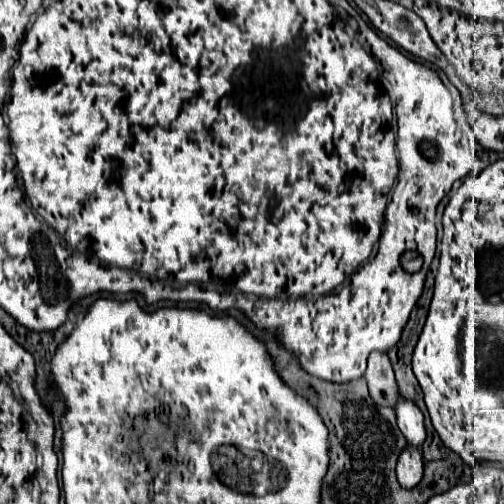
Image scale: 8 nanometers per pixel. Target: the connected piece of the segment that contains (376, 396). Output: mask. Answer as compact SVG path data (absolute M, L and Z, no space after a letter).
M375 351L371 353L367 361L367 371L365 371L367 387L371 393L371 399L381 405L381 407L395 407L397 401L397 383L393 375L393 367L387 355Z

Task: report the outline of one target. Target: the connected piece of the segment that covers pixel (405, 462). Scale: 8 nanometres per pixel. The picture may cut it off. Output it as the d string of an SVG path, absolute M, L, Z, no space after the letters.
M407 447L397 461L397 481L403 489L417 487L423 477L423 455L417 447Z

